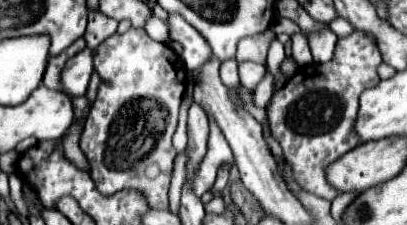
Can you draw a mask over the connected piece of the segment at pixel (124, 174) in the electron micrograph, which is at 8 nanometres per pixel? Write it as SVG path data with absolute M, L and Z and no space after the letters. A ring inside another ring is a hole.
M129 29L123 35L111 35L105 39L95 55L95 71L101 75L97 99L87 117L87 125L81 135L81 149L91 165L91 179L99 193L113 195L125 187L139 189L147 195L153 209L169 209L169 183L175 149L171 137L177 129L177 113L181 95L185 91L185 67L177 59L177 53L159 41L153 41L143 29ZM153 99L159 101L159 109Z

